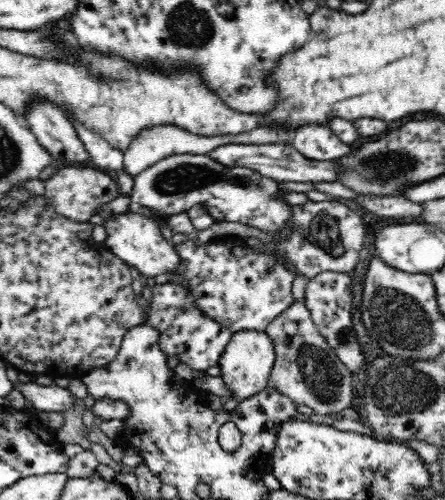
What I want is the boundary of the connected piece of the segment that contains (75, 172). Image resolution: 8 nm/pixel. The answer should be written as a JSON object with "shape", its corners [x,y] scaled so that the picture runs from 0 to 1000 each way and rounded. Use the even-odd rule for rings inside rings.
{"shape":[[[157,328],[133,336],[119,350],[99,362],[101,392],[108,394],[121,416],[157,440],[191,446],[220,424],[220,416],[243,408],[270,388],[256,356],[234,340],[207,338],[193,332]]]}

